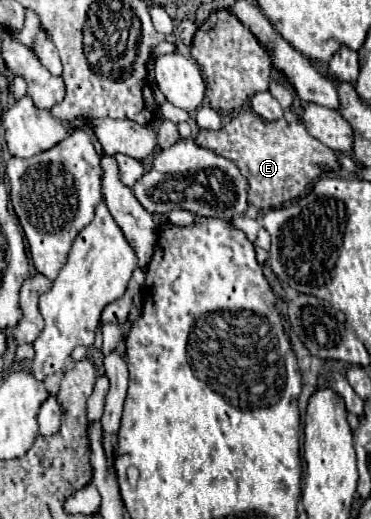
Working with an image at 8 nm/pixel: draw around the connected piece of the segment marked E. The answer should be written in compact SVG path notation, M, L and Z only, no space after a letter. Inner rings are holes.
M241 110L219 132L201 130L195 142L199 142L199 146L207 146L209 150L215 150L217 154L223 154L225 158L231 158L243 170L245 178L251 184L249 204L259 210L279 208L283 202L299 198L301 192L323 170L339 168L337 154L331 148L323 146L319 140L311 138L311 134L307 134L305 126L291 110L284 111L283 118L272 122L259 118L253 112ZM263 126L267 134L263 132Z

